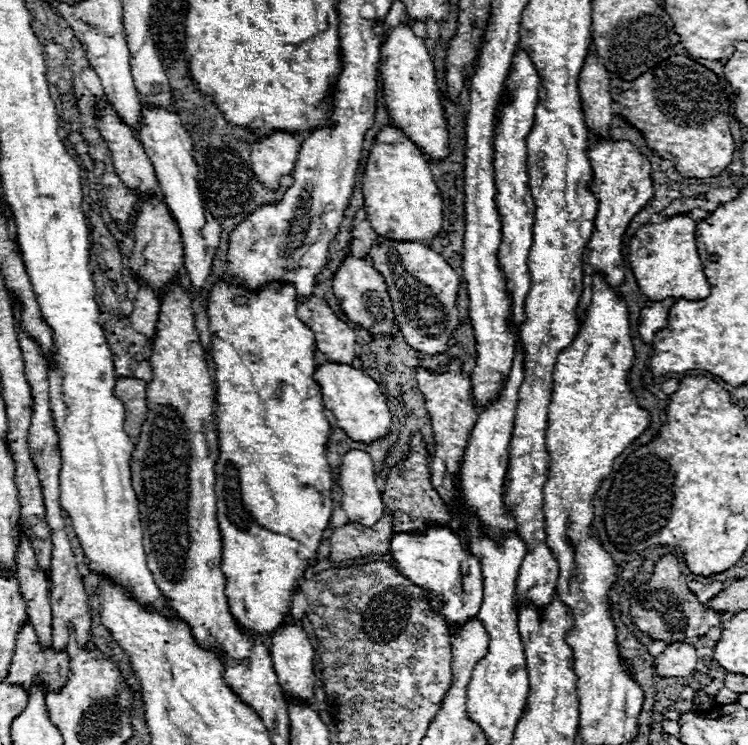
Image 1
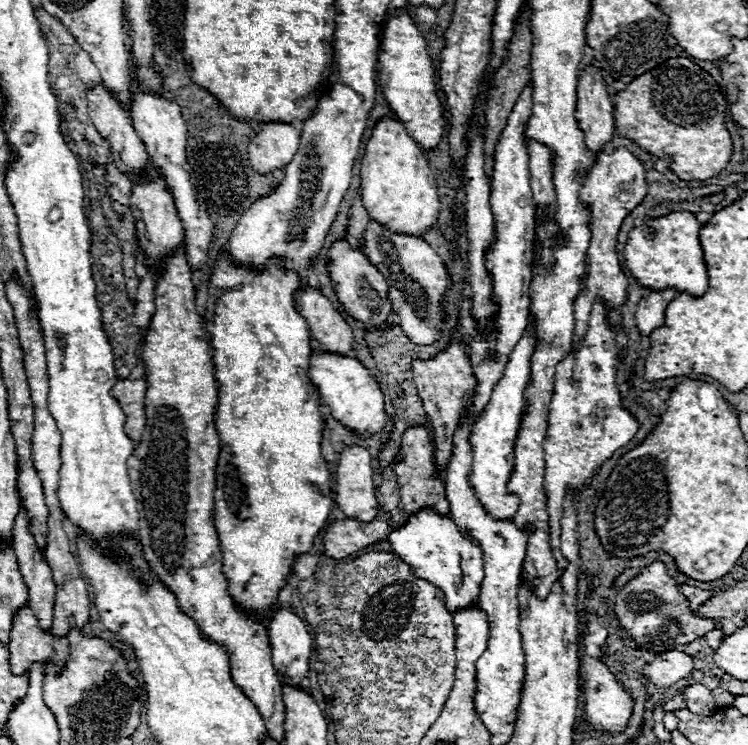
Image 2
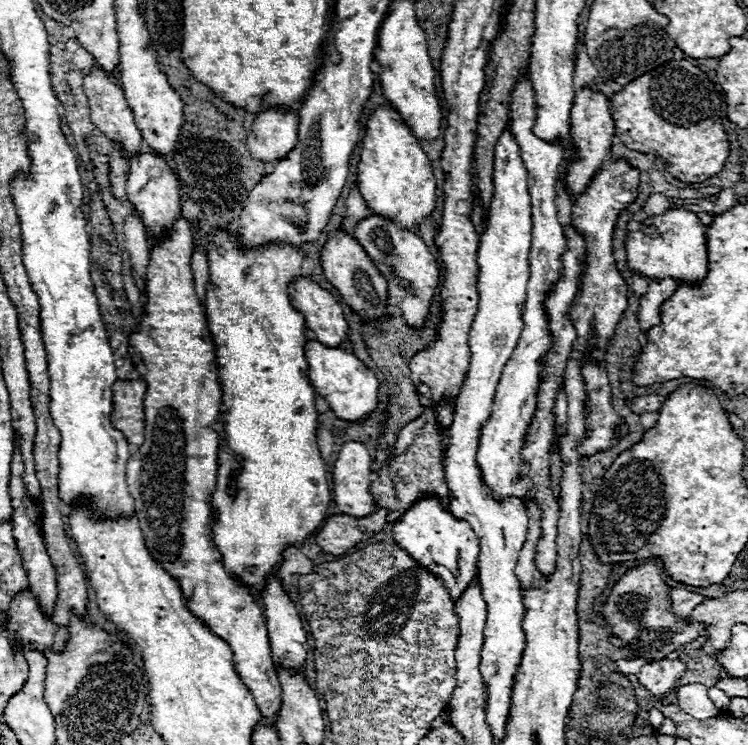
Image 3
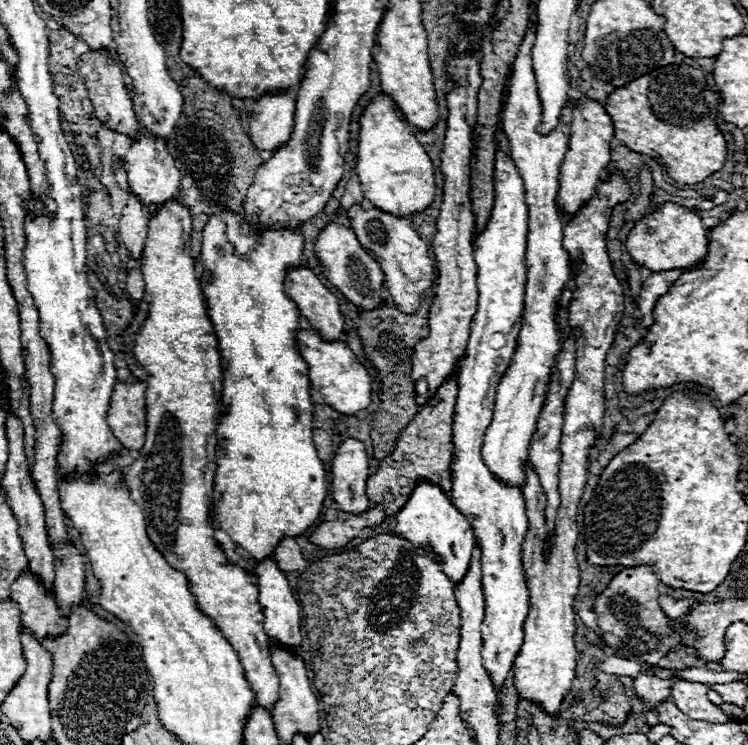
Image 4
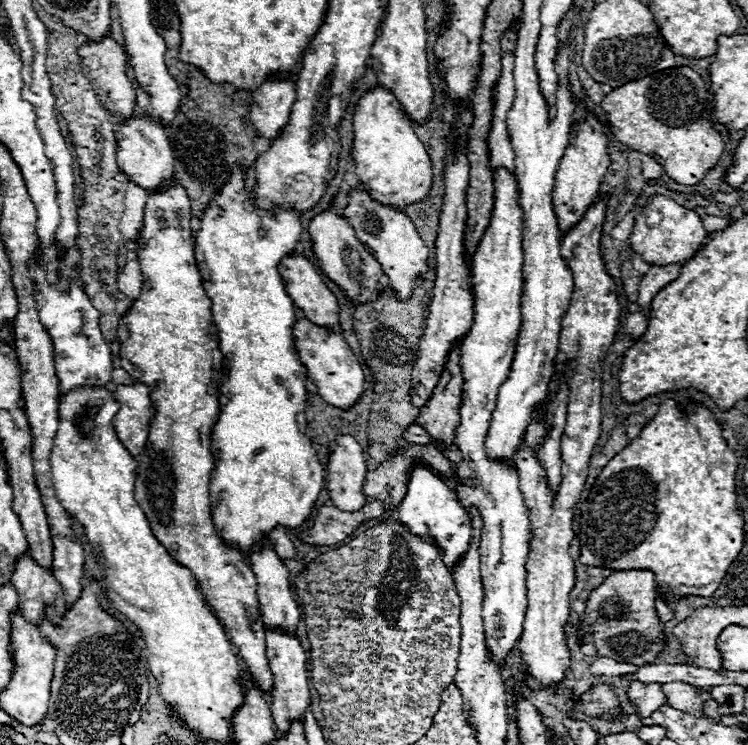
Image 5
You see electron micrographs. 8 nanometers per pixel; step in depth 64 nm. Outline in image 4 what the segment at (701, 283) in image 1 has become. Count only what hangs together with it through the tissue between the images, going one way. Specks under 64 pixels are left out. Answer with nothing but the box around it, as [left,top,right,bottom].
[626,202,708,272]

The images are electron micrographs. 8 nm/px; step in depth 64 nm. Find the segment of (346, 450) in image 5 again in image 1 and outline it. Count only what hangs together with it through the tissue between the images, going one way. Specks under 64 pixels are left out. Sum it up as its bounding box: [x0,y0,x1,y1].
[340,450,384,526]

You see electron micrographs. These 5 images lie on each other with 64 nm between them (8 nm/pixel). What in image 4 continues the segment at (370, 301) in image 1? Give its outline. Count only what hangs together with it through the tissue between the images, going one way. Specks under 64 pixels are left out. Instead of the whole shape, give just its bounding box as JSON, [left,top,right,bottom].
[314,222,384,310]

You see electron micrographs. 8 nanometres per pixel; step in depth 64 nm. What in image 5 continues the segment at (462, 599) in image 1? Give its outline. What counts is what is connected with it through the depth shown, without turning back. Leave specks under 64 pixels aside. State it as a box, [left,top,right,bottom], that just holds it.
[398,460,472,570]

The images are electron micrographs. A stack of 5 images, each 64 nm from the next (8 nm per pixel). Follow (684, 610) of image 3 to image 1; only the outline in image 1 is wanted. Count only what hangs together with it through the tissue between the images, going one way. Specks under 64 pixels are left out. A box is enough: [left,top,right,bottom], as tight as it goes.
[688,582,726,604]

